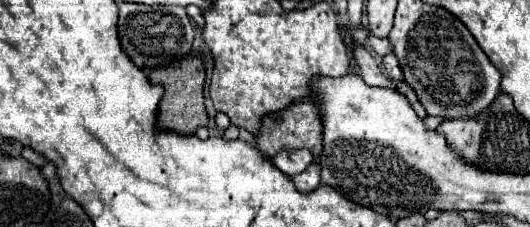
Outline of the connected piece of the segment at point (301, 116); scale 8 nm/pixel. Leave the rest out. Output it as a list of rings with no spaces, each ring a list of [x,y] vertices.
[[[294,101],[284,111],[264,115],[264,119],[260,121],[260,129],[254,135],[256,137],[256,149],[260,153],[264,153],[268,159],[272,159],[282,149],[296,151],[300,147],[310,149],[318,157],[322,151],[322,131],[320,129],[322,129],[322,125],[320,125],[320,113],[316,111],[316,105],[312,101],[298,101],[298,103]]]

